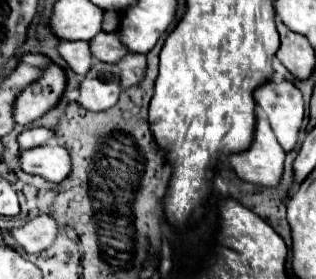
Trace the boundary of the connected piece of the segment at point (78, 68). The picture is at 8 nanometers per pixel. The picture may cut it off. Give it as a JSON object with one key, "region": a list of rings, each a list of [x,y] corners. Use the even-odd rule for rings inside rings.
{"region":[[[61,41],[59,53],[79,75],[85,75],[93,65],[93,55],[87,41]]]}

